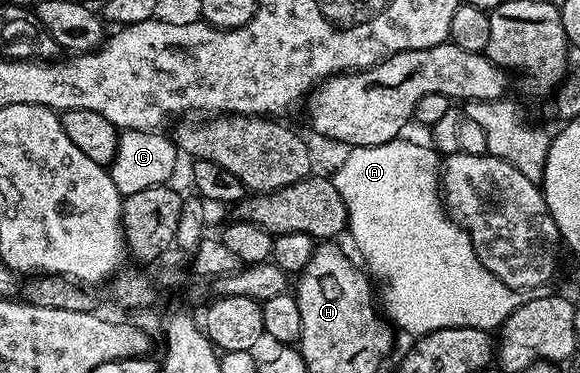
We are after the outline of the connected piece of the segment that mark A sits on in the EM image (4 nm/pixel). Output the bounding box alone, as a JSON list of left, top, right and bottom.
[331,137,527,337]

